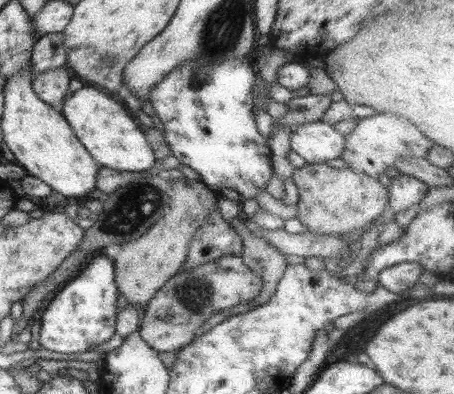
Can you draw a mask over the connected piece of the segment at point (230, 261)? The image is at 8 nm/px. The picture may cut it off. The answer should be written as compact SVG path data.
M224 255L213 262L182 270L155 294L141 311L139 334L158 352L173 352L193 342L197 331L209 318L221 310L249 303L262 292L262 278L254 273L239 255Z

